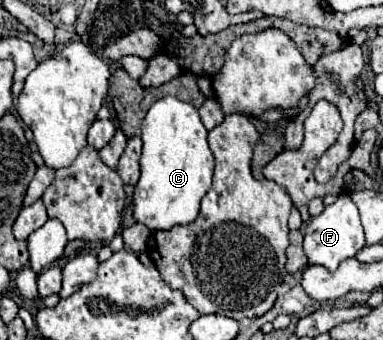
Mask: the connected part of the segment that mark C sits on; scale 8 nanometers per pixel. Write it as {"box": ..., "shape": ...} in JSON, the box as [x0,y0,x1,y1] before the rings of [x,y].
{"box":[133,95,215,231],"shape":[[[167,95],[155,101],[141,125],[141,179],[135,185],[133,217],[151,231],[187,225],[199,213],[199,201],[211,189],[215,157],[207,143],[207,129],[193,103]]]}

